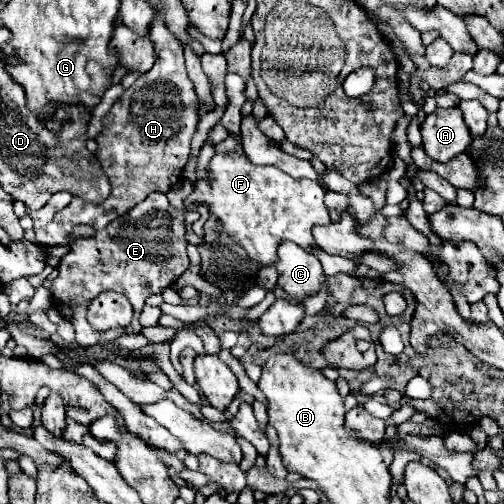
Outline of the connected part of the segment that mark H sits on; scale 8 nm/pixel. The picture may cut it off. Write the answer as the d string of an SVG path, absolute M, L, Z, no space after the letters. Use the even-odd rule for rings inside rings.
M155 8L149 36L157 46L153 68L141 74L137 82L123 92L123 96L109 110L109 116L103 120L101 134L95 136L95 142L99 146L95 156L109 178L111 194L101 204L81 202L81 198L73 196L73 200L55 214L51 224L35 228L37 242L59 246L79 224L103 230L105 224L125 214L137 202L145 200L145 196L151 192L169 192L171 186L179 182L183 166L191 152L191 138L197 130L199 100L185 70L183 46L167 28L165 12L161 8Z

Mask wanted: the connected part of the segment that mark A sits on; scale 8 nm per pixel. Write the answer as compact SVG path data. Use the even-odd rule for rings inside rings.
M437 108L433 114L427 114L421 124L421 136L423 136L425 154L439 162L449 162L453 156L465 152L471 140L471 132L463 122L463 114L459 108Z

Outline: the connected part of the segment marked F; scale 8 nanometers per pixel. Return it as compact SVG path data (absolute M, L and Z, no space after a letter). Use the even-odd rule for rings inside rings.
M229 152L215 154L209 160L207 174L195 184L189 200L205 204L207 210L223 222L223 228L237 244L261 266L267 266L275 262L281 240L291 240L307 250L315 246L311 228L331 222L323 196L325 190L313 180L295 180L275 166L253 166L247 156Z

